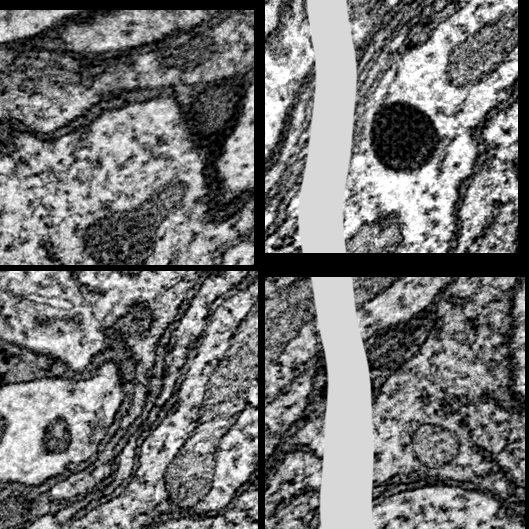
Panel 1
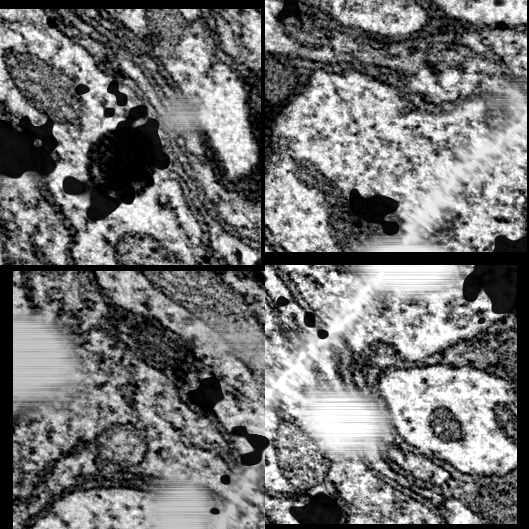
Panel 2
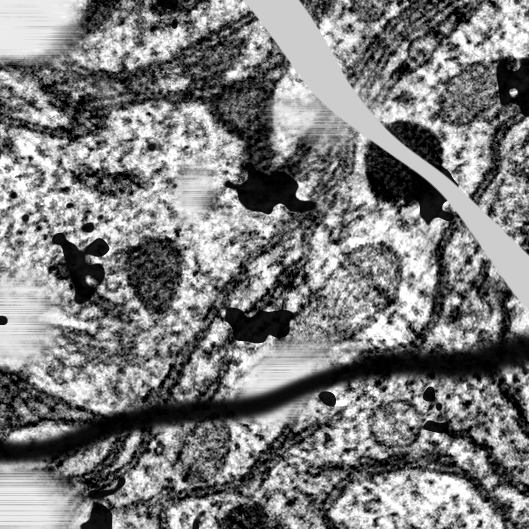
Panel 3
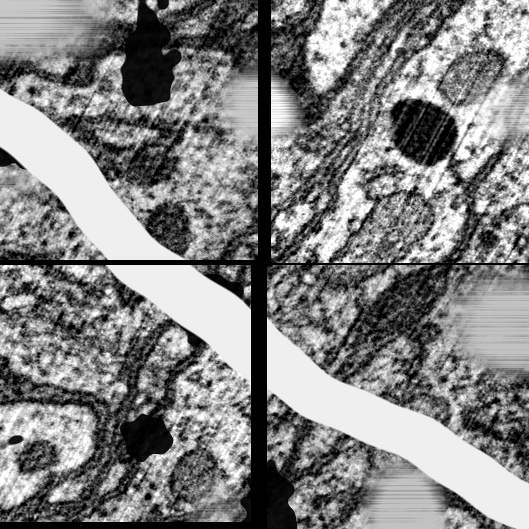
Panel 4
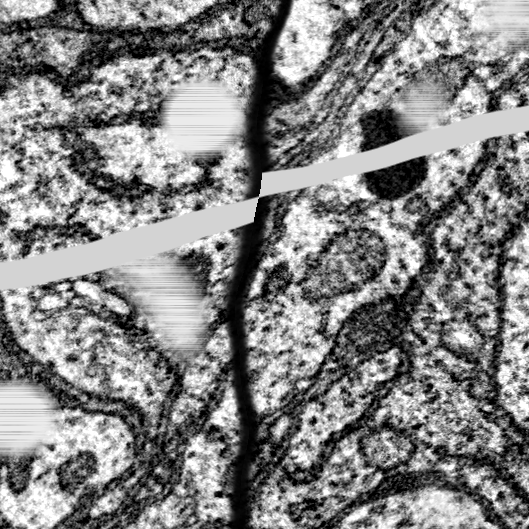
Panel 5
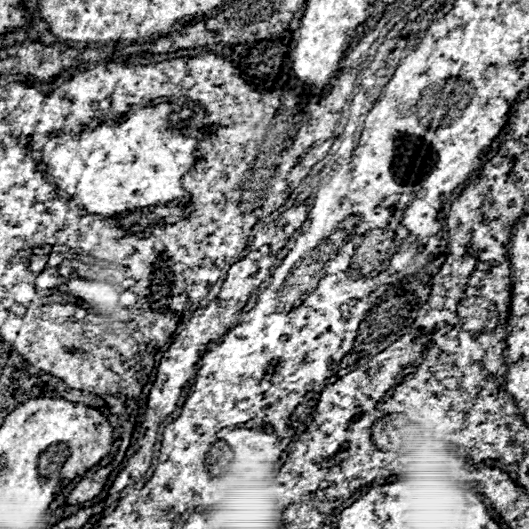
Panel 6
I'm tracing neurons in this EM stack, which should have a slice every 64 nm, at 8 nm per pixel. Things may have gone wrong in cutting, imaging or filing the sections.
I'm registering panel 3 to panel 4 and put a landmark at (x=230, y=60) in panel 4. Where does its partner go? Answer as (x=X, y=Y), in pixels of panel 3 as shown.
(x=215, y=107)

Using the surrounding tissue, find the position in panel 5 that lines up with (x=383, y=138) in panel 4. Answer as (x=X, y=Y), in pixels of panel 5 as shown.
(x=341, y=150)

